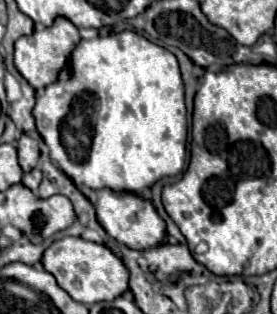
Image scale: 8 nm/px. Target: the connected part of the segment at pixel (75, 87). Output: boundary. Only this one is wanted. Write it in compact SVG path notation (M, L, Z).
M122 31L116 35L106 35L106 37L96 37L90 41L80 41L76 49L72 51L70 57L70 71L62 71L58 75L58 81L54 85L48 85L44 93L36 99L34 107L34 119L36 119L36 129L42 135L44 143L48 145L50 157L58 163L58 167L76 183L76 185L86 185L90 189L112 189L118 193L140 193L146 187L152 187L156 181L162 177L174 177L184 169L186 161L186 135L188 135L188 123L186 123L186 105L184 105L184 85L180 79L180 69L176 57L166 51L164 47L158 47L150 43L146 37L134 33L134 31Z

